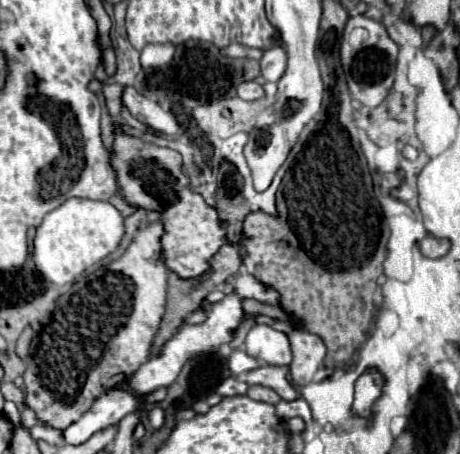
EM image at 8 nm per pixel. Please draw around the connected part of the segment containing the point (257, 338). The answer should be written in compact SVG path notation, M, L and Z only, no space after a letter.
M257 324L249 330L245 338L245 352L275 366L289 366L291 362L291 346L287 336L267 324Z

